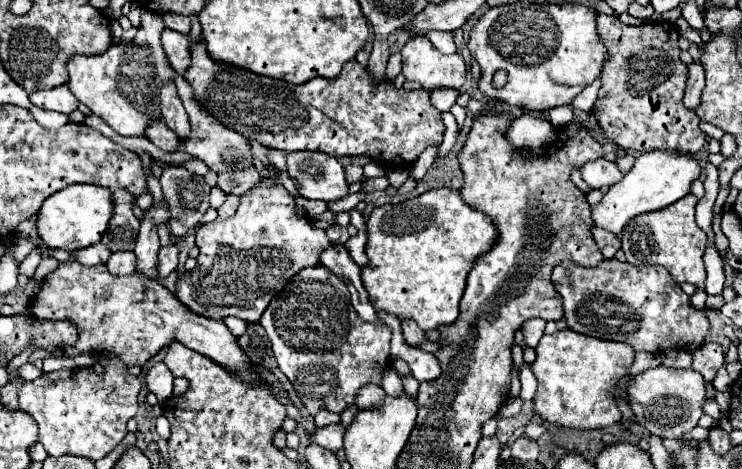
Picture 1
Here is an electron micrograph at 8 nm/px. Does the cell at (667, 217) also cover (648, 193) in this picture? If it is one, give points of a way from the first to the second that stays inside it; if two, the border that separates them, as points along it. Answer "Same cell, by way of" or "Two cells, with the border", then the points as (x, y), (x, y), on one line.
Two cells, with the border (619, 238), (622, 237), (628, 222), (636, 218), (636, 216), (646, 215), (648, 212), (667, 208), (678, 200), (684, 199), (684, 196), (690, 193)

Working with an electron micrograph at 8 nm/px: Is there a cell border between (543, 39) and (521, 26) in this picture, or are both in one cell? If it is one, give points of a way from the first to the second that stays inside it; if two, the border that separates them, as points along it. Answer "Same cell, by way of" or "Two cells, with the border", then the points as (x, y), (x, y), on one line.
Same cell, by way of (533, 33)

